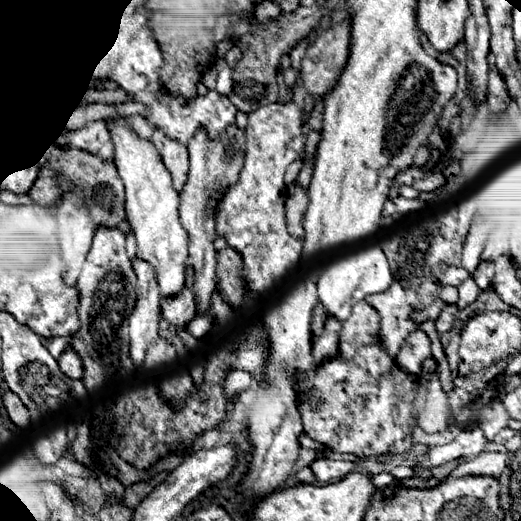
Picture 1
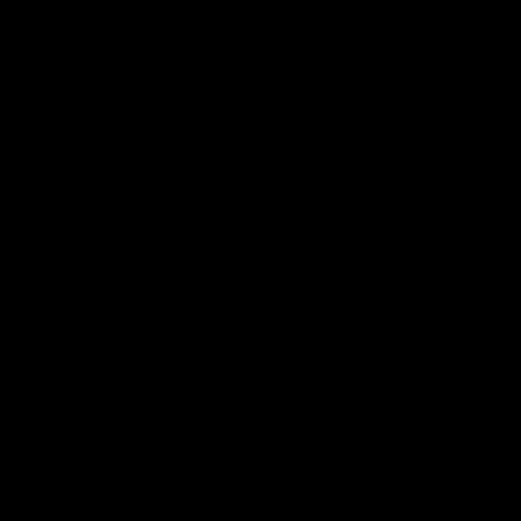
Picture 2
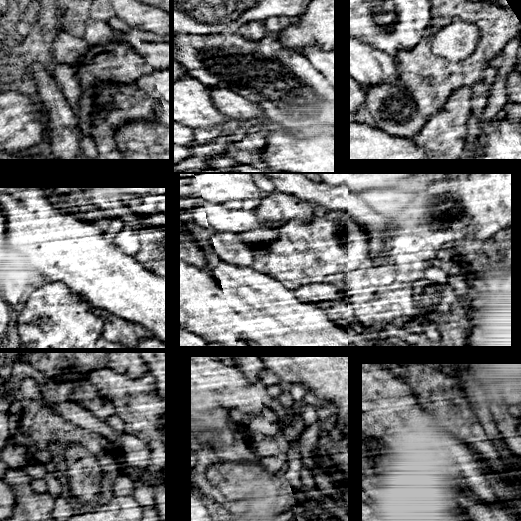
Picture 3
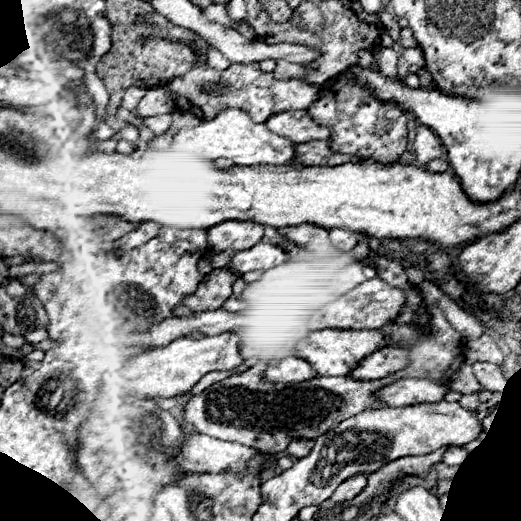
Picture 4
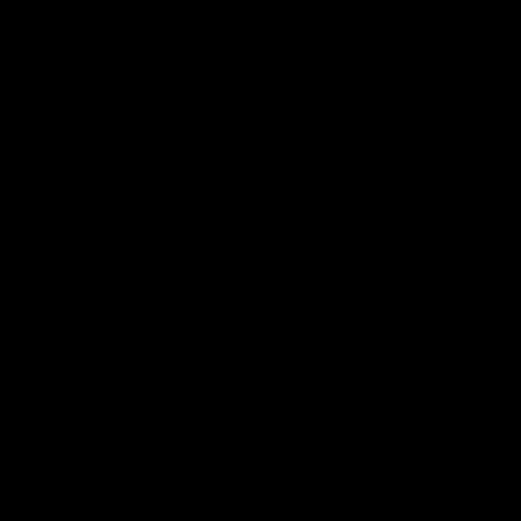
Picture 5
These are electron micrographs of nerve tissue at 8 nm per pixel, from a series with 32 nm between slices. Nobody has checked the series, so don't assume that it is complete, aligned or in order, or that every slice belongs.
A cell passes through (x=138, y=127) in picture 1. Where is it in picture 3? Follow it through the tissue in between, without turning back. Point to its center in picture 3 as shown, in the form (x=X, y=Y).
(x=443, y=136)

